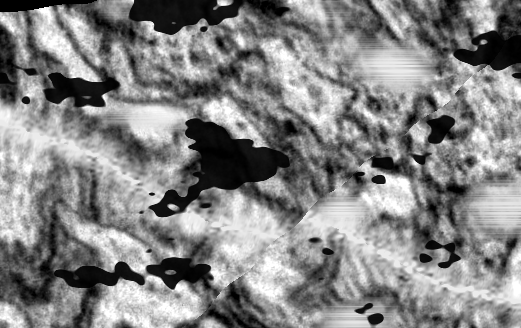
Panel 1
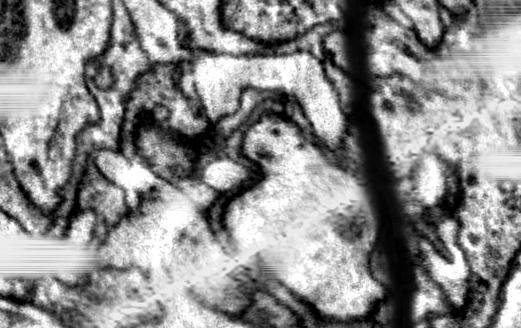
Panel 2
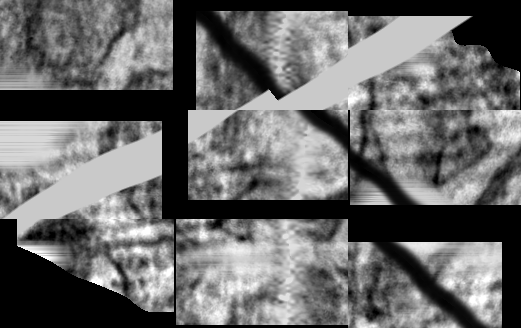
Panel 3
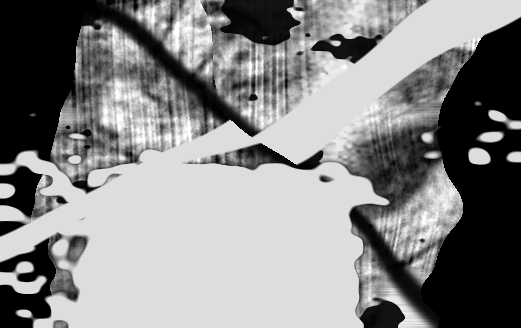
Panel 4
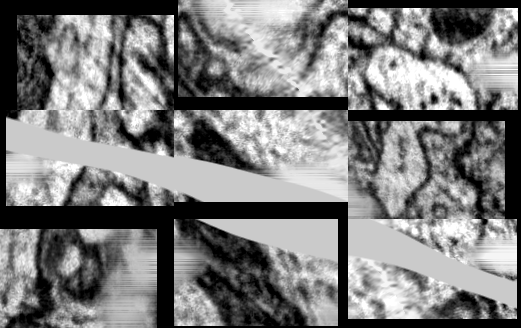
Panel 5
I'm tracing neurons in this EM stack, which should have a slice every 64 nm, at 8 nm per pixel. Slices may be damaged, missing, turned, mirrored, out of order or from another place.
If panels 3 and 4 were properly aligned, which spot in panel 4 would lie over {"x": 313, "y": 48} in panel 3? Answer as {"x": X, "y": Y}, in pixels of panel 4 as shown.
{"x": 389, "y": 216}

